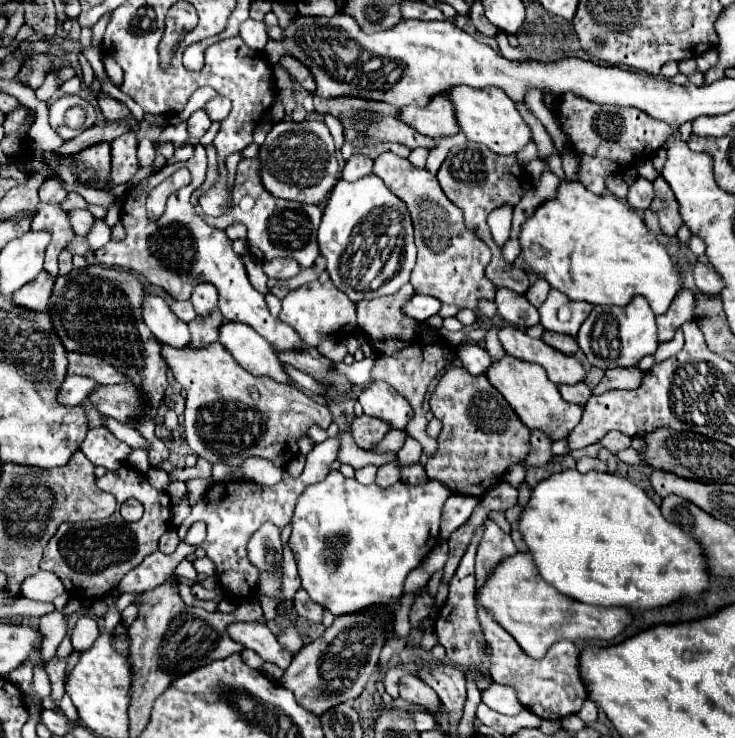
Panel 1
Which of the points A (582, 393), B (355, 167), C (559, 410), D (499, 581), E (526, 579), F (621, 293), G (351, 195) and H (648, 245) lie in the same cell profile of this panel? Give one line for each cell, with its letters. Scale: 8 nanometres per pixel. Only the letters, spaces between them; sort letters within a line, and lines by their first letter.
A
B
C
D E
F H
G

